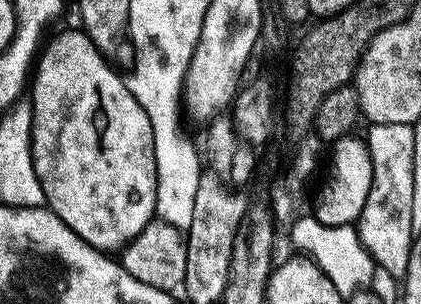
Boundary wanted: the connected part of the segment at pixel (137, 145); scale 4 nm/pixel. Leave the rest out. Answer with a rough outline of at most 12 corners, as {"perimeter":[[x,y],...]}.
{"perimeter":[[81,28],[41,46],[30,154],[99,251],[155,216],[152,123]]}

